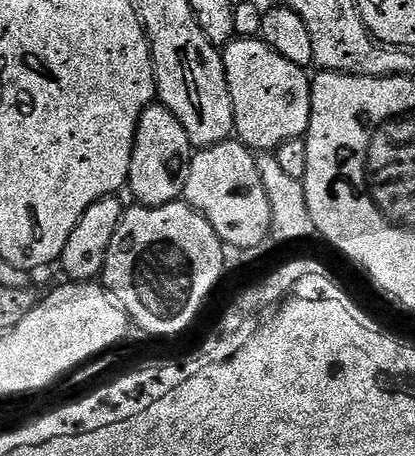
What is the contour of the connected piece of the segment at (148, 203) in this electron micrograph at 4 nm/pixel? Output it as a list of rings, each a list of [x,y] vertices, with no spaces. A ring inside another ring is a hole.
[[[161,102],[148,105],[136,130],[128,192],[138,199],[135,201],[143,208],[175,203],[186,185],[191,155],[190,139],[188,134],[184,134],[184,126],[180,126],[176,114],[172,114],[172,110],[165,108]]]

